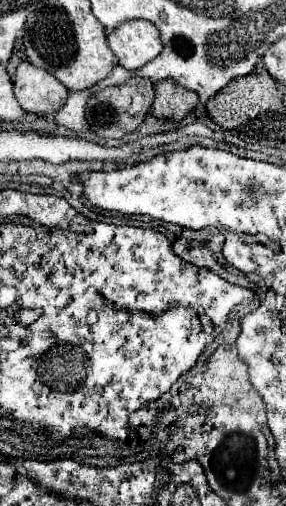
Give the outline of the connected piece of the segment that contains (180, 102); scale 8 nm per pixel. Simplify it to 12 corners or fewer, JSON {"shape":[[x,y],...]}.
{"shape":[[170,80],[156,84],[152,116],[182,120],[198,94]]}

